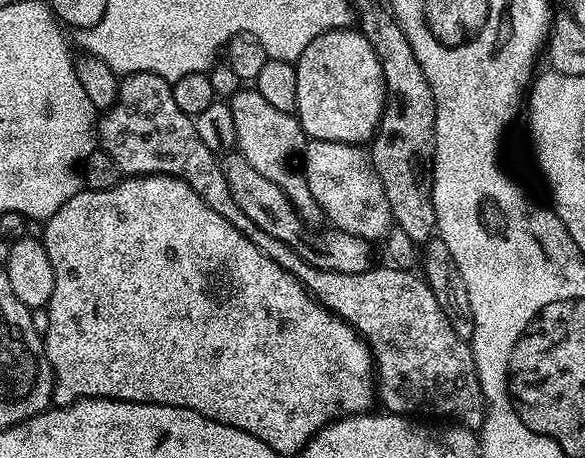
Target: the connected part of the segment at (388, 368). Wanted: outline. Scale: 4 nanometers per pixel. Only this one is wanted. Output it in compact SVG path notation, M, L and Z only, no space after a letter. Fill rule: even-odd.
M139 72L138 74L126 74L120 79L118 98L114 106L104 111L99 118L99 146L106 150L119 164L122 175L140 176L142 174L169 174L172 178L182 178L192 190L202 198L223 220L235 224L259 252L263 252L279 268L283 268L291 276L300 280L302 286L325 306L332 314L337 314L347 325L352 326L369 345L369 351L373 354L375 367L375 394L382 402L384 409L390 414L403 414L406 416L425 416L421 414L434 414L437 420L449 420L454 414L456 421L462 426L474 432L480 431L485 423L485 397L481 395L479 376L473 359L473 347L468 341L455 336L455 328L451 328L451 320L439 308L439 300L435 300L435 292L425 282L420 273L413 270L397 270L394 266L384 264L374 265L372 270L355 272L331 272L323 268L315 268L299 256L283 240L275 240L271 232L263 232L259 224L255 224L243 213L243 208L235 204L231 196L231 188L227 188L227 176L222 159L199 140L197 123L190 115L185 114L175 104L173 87L168 78L152 74L151 72Z

